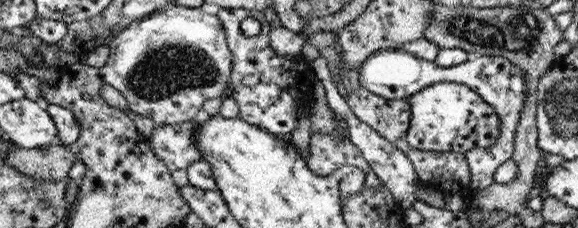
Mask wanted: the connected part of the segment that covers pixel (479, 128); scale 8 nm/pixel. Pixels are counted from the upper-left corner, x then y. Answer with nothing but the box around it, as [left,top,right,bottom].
[407,81,502,153]

